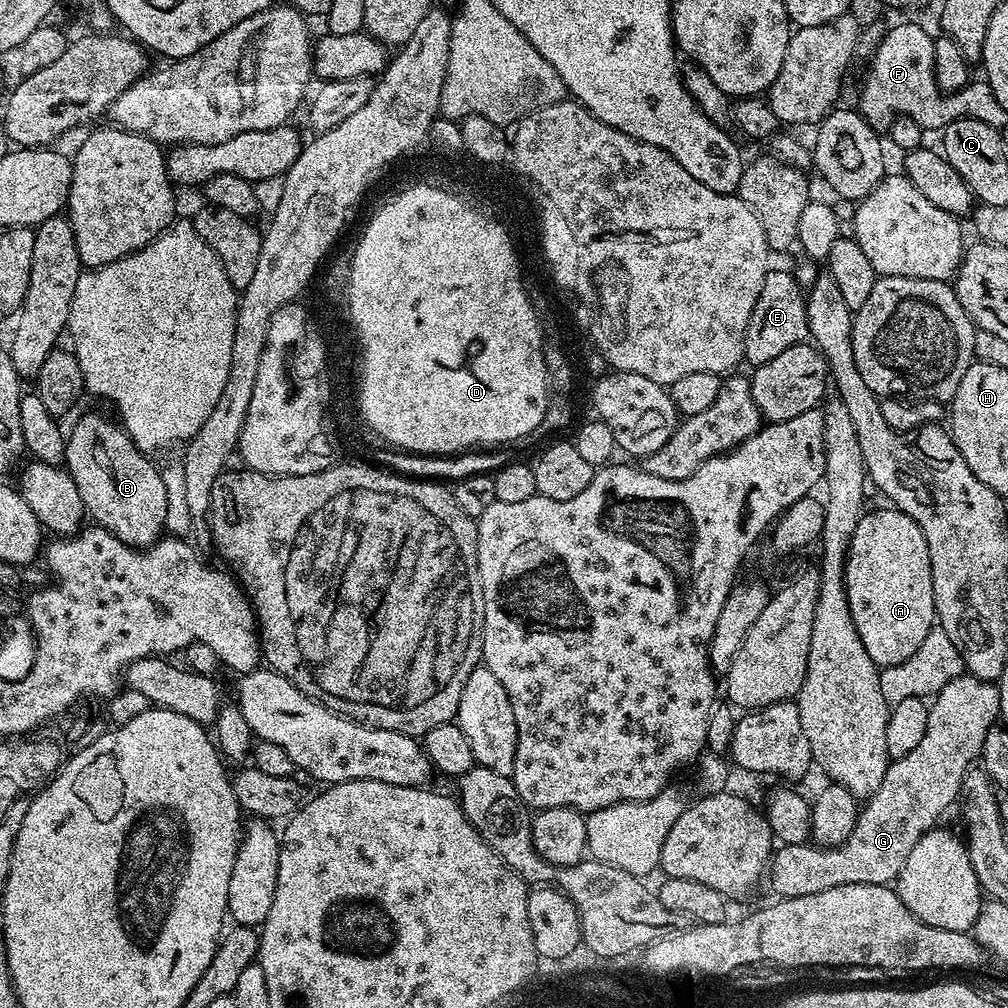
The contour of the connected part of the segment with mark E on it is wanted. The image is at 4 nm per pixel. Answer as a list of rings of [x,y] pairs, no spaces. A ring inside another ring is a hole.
[[[769,270],[766,274],[766,282],[762,282],[762,294],[758,294],[758,302],[754,302],[754,314],[750,314],[750,322],[746,326],[746,338],[744,339],[744,360],[749,365],[755,366],[770,362],[782,350],[790,350],[790,346],[803,344],[809,339],[808,319],[806,318],[806,292],[797,282],[791,271],[776,272]]]

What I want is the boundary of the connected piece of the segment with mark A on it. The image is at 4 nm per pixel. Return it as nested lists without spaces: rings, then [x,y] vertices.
[[[895,506],[887,507],[880,508],[877,512],[865,511],[860,517],[858,530],[854,530],[854,538],[850,542],[844,567],[846,598],[852,621],[858,630],[858,638],[862,638],[866,654],[870,654],[870,658],[881,669],[906,662],[937,623],[930,550],[926,546],[926,538],[918,522],[914,522]]]

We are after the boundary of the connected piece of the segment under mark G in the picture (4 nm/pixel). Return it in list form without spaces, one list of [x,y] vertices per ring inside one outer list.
[[[963,674],[953,681],[946,683],[942,690],[935,696],[931,697],[928,704],[928,721],[926,722],[926,735],[922,738],[922,742],[918,742],[918,746],[914,746],[914,750],[910,750],[910,754],[906,754],[906,758],[891,761],[886,770],[886,778],[882,778],[882,786],[878,786],[878,790],[863,805],[862,811],[857,815],[856,825],[850,834],[850,838],[846,838],[844,844],[840,844],[837,848],[822,848],[807,844],[785,844],[777,847],[773,851],[770,861],[770,876],[772,872],[772,888],[777,893],[777,897],[785,896],[801,896],[802,894],[818,894],[822,890],[830,890],[830,886],[842,886],[843,884],[886,884],[891,885],[899,876],[902,866],[906,866],[906,858],[910,858],[910,850],[914,850],[914,846],[918,846],[918,838],[922,838],[931,828],[937,827],[941,823],[940,815],[951,806],[957,803],[958,797],[961,795],[961,784],[964,776],[976,764],[976,755],[979,757],[984,751],[984,743],[986,742],[986,734],[997,721],[1000,720],[1000,690],[999,687],[991,680],[980,680],[977,676],[971,674]]]

